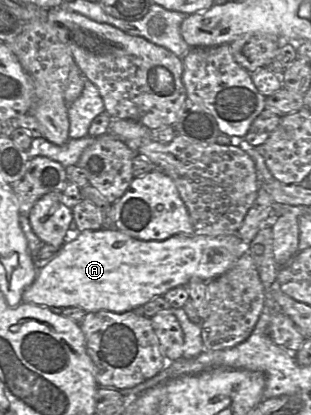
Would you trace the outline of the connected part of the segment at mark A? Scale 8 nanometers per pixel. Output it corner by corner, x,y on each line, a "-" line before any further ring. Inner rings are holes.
99,229
95,231
80,232
76,239
66,241
59,250
59,253
47,263
38,263
38,273
34,282
27,287
22,294
22,302
34,304
41,307
77,307
81,308
86,313
97,311
110,311
115,313
123,313
132,311
137,307
145,305
147,302
156,297
163,296
167,291
180,287
187,286
191,281
201,280
206,283
212,279
222,275
228,271
238,258
249,251
250,243
244,242
237,234
222,235
222,236
206,236
195,233
194,235
174,235
162,241
142,241
130,237
118,230

